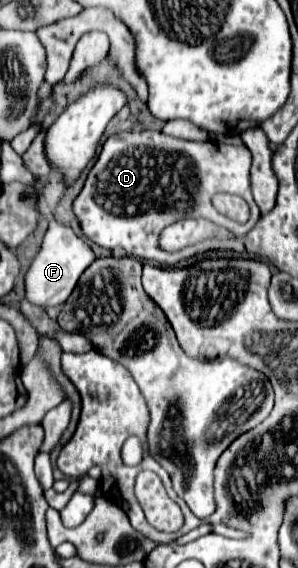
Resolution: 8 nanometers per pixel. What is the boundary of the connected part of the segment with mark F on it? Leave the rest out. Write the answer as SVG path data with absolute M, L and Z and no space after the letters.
M51 222L47 234L45 234L45 240L43 240L43 246L41 246L41 252L35 256L27 276L25 276L25 298L33 304L39 304L39 306L59 306L63 304L79 276L85 272L85 268L95 260L95 252L91 250L91 246L79 238L71 228L67 226L61 226L57 222Z

